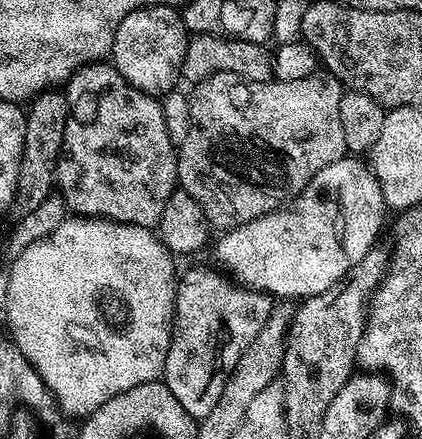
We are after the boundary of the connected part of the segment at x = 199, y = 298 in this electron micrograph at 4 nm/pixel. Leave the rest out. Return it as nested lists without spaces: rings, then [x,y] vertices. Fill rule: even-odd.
[[[189,268],[177,284],[175,335],[169,344],[163,383],[175,394],[179,406],[199,422],[211,414],[239,358],[255,342],[255,336],[275,307],[264,292],[246,288],[220,271]]]

